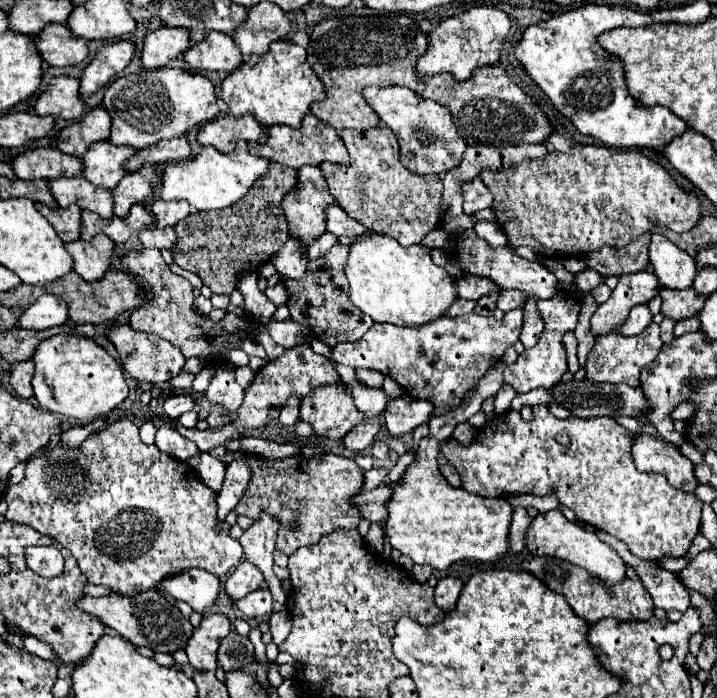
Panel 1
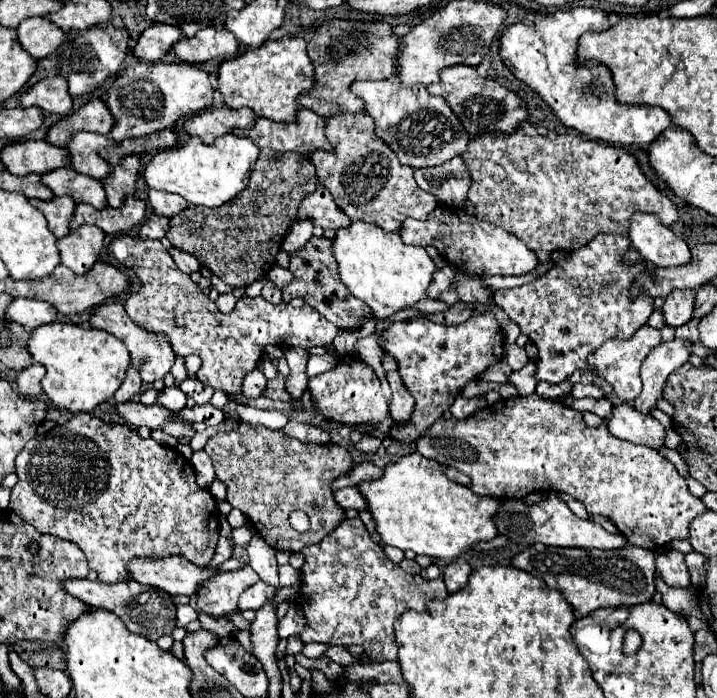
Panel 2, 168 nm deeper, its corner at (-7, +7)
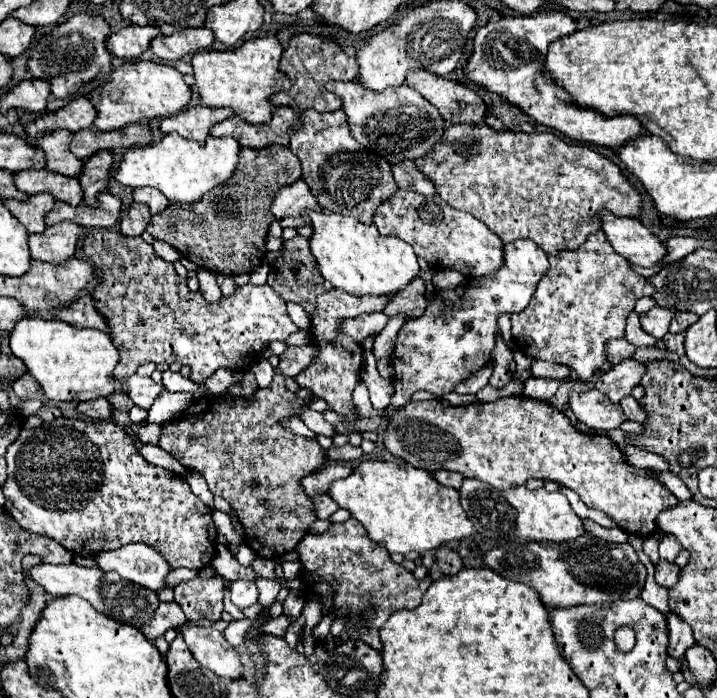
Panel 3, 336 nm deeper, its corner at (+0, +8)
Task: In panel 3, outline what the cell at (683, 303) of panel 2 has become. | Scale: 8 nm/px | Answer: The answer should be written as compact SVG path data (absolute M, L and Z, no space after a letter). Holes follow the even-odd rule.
M654 306L650 312L646 312L646 314L640 316L640 324L642 324L642 328L644 328L648 334L652 334L654 338L660 340L660 338L668 332L670 320L672 320L674 314L676 314L676 310L672 310L672 308Z

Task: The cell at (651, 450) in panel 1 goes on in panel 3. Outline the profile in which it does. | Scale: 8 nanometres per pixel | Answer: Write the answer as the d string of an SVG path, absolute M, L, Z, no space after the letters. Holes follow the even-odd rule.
M596 388L588 390L586 394L572 392L570 394L570 408L574 410L576 418L588 424L594 430L612 430L618 428L622 422L628 420L620 404L612 404L604 394Z

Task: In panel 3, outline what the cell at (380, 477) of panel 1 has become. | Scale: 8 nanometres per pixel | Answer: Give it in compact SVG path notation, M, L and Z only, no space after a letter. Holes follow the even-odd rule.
M332 462L332 464L326 464L322 470L302 478L302 484L304 484L304 490L308 492L308 496L318 496L318 494L324 494L328 492L330 484L338 478L346 478L354 472L354 468L350 464L344 464L344 462Z

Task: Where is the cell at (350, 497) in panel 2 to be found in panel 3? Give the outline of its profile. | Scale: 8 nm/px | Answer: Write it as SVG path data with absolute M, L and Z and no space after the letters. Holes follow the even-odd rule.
M320 494L320 496L314 496L312 498L314 500L314 506L316 506L316 514L318 514L318 518L330 518L340 506L332 500L332 496L328 496L328 494Z

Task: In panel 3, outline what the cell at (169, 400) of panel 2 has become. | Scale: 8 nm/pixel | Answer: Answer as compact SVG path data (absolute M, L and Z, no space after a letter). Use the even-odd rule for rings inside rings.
M130 376L124 380L122 390L132 398L132 402L144 410L150 410L150 406L154 404L154 400L166 390L162 384L156 384L152 378L144 378L144 376Z

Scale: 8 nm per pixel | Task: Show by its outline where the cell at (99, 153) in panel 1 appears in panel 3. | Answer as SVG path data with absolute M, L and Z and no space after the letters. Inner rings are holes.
M56 130L56 132L44 134L34 144L46 152L46 168L48 170L78 178L84 168L84 162L80 158L72 156L72 152L68 152L70 142L72 142L72 132Z

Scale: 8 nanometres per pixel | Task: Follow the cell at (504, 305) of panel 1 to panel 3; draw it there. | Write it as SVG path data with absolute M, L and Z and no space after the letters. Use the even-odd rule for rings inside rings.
M598 230L588 236L586 244L578 250L558 252L556 256L550 256L550 268L540 278L530 304L522 312L512 314L512 338L516 340L518 350L524 352L528 358L566 364L578 374L578 378L590 380L594 372L600 370L606 362L604 344L614 338L624 338L626 318L634 310L636 300L642 296L654 296L650 280L634 272L632 262L614 252L604 232Z

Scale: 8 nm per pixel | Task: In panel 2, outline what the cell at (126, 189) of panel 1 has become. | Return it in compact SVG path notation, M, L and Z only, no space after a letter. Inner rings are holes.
M127 155L117 167L103 179L107 203L111 207L123 205L123 197L131 197L135 191L135 181L139 177L139 155Z

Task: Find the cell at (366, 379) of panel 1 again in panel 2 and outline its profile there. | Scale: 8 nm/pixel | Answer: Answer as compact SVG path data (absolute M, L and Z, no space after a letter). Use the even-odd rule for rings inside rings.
M353 353L339 357L337 365L331 371L325 371L309 379L309 389L319 407L317 413L325 419L333 419L343 425L381 423L389 415L389 407L381 393L379 379L375 377L373 369Z

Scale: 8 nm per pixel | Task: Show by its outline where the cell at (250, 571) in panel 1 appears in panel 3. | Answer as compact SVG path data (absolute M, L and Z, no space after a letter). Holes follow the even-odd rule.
M214 574L210 578L200 578L198 576L198 578L190 580L190 582L180 582L174 588L174 600L182 606L182 610L184 610L188 620L198 622L198 620L206 618L206 620L216 622L216 620L220 620L220 612L224 608L222 598L224 598L224 590L228 588L228 584L230 584L230 580L226 580L224 576L218 576L218 574Z

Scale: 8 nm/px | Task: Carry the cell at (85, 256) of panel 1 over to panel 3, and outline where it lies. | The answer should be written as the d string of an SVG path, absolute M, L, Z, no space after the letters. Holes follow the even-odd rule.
M66 220L46 228L42 234L30 234L28 244L36 260L60 264L74 256L80 234L82 234L82 228Z

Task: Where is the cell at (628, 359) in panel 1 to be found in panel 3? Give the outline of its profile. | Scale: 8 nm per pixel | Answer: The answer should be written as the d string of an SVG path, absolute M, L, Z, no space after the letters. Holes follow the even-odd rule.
M620 338L620 340L610 340L606 344L606 352L608 352L608 362L610 366L616 366L620 364L620 360L628 360L632 358L632 354L638 350L638 346L630 344L626 338Z

